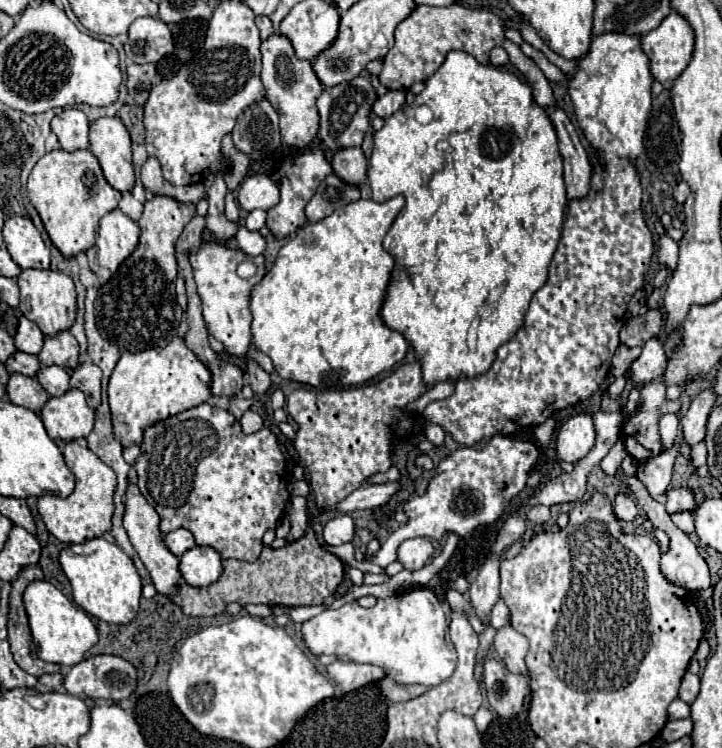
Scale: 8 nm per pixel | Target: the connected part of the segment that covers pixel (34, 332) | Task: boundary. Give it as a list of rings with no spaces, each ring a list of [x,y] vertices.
[[[25,317],[19,319],[19,329],[15,335],[15,345],[19,351],[29,353],[29,355],[37,355],[39,349],[43,347],[43,337],[45,335],[41,333],[41,329],[33,321],[29,321]]]

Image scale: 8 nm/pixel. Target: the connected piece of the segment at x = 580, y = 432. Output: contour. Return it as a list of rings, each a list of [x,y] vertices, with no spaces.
[[[587,413],[581,415],[573,415],[571,419],[567,419],[559,433],[557,433],[557,455],[567,461],[567,463],[575,463],[581,457],[585,457],[591,447],[593,447],[593,419]]]

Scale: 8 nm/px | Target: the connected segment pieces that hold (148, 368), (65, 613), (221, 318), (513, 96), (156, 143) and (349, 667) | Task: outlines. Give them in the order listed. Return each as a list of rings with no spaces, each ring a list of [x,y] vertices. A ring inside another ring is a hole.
[[[175,337],[167,347],[147,351],[125,351],[109,379],[109,407],[113,429],[123,447],[139,445],[143,431],[169,415],[197,407],[211,397],[211,371],[185,345],[183,337]]]
[[[33,581],[27,589],[25,589],[25,597],[23,597],[25,609],[27,609],[27,617],[29,617],[29,627],[31,627],[31,635],[33,641],[39,649],[39,657],[47,663],[57,663],[57,665],[77,665],[79,661],[85,659],[85,653],[99,643],[97,637],[97,629],[93,625],[93,621],[89,619],[89,615],[77,607],[73,601],[69,601],[55,585],[51,585],[49,581]]]
[[[203,243],[197,253],[191,255],[191,265],[195,273],[197,291],[203,301],[203,319],[209,327],[209,333],[221,341],[227,351],[235,357],[243,357],[251,345],[251,289],[263,279],[265,275],[265,259],[247,257],[243,251],[231,251],[223,243]],[[243,261],[253,261],[257,265],[257,273],[251,279],[241,279],[235,271],[237,265]]]
[[[449,51],[443,65],[425,81],[425,89],[415,97],[415,103],[411,106],[405,105],[389,119],[385,119],[385,125],[375,133],[375,147],[369,159],[367,179],[371,185],[373,201],[387,201],[389,197],[405,195],[405,207],[397,215],[395,223],[391,225],[383,241],[385,249],[393,253],[397,261],[383,309],[381,309],[381,317],[385,325],[403,333],[405,339],[411,343],[411,347],[415,349],[423,365],[423,379],[427,385],[435,385],[445,379],[457,381],[463,375],[475,377],[475,375],[485,373],[495,359],[497,347],[507,343],[523,325],[523,315],[529,307],[533,293],[539,287],[543,287],[543,283],[547,281],[547,267],[551,263],[551,257],[557,249],[557,241],[561,237],[567,197],[565,197],[565,185],[563,185],[563,157],[557,147],[557,133],[555,133],[551,117],[541,105],[535,103],[533,89],[525,85],[515,73],[507,71],[505,67],[481,65],[475,57],[471,57],[465,51]],[[418,107],[423,109],[422,122],[419,123],[413,117],[413,109]]]
[[[241,1],[219,3],[209,21],[207,37],[201,53],[187,61],[171,79],[163,79],[153,85],[149,99],[143,107],[143,125],[147,131],[145,149],[151,157],[157,157],[163,167],[163,177],[173,185],[189,185],[201,181],[215,169],[225,169],[227,157],[221,153],[221,139],[231,135],[237,117],[251,105],[263,101],[265,87],[261,83],[261,53],[259,53],[259,29],[255,27],[253,11]]]
[[[335,661],[327,667],[331,679],[343,689],[343,691],[355,691],[367,683],[379,681],[385,673],[379,669],[379,665],[367,665],[367,663],[355,663],[355,661]]]

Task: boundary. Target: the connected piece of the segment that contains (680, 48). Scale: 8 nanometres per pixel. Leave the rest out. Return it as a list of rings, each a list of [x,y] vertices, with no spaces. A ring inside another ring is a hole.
[[[673,11],[657,29],[643,37],[641,45],[649,55],[653,77],[661,83],[673,81],[683,69],[687,69],[693,57],[695,31],[683,15]]]

